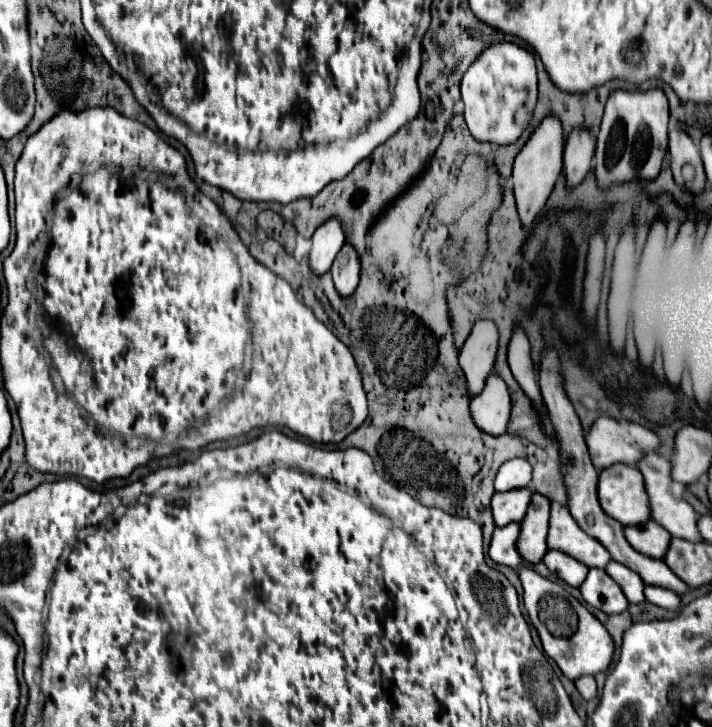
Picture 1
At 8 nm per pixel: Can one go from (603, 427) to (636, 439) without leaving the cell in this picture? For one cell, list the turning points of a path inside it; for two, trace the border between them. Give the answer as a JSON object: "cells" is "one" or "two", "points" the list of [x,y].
{"cells":"one","points":[[620,431]]}

